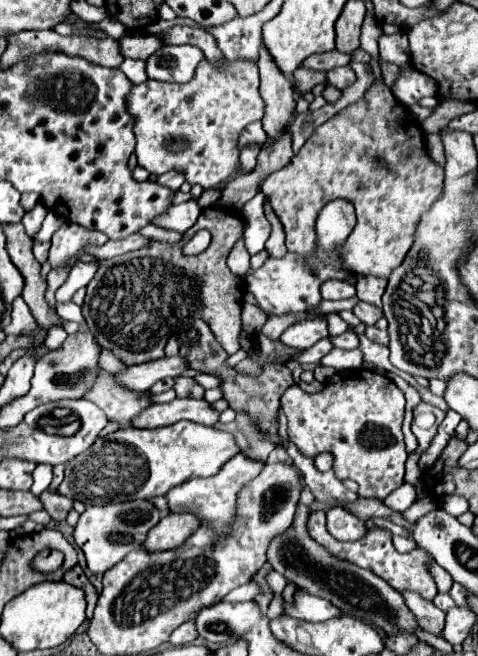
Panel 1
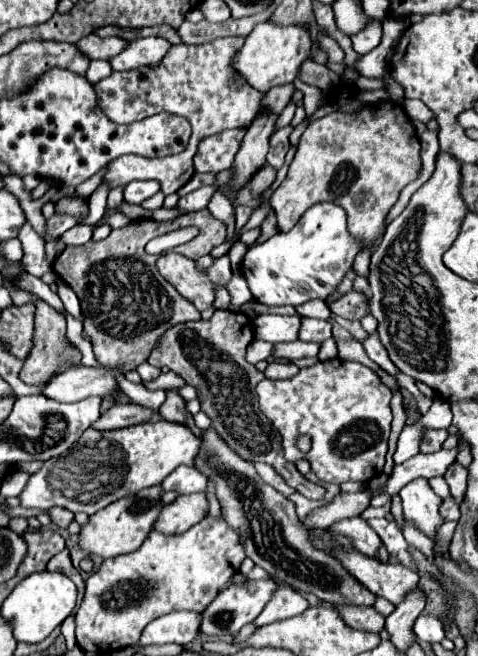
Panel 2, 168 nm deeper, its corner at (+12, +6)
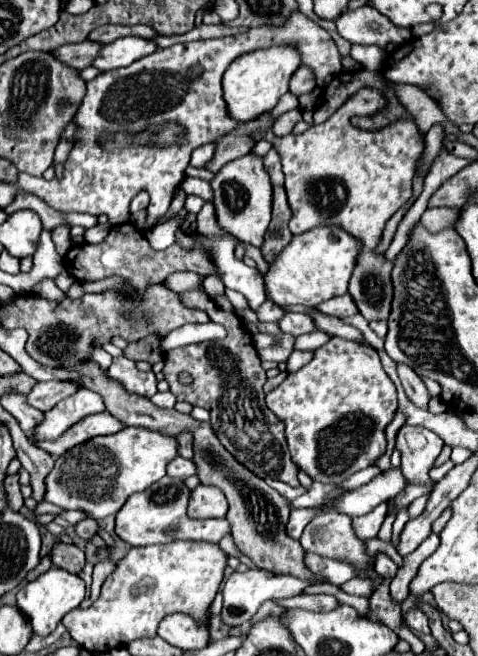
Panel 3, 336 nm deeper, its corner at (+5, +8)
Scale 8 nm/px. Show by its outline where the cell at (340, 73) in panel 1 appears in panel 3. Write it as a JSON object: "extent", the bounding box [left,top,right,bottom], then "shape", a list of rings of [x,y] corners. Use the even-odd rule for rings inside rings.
{"extent":[289,66,315,96],"shape":[[[301,66],[293,78],[291,78],[291,84],[289,84],[289,90],[295,94],[295,96],[301,96],[301,94],[307,94],[315,88],[315,74],[311,74],[311,70],[307,70],[305,66]]]}

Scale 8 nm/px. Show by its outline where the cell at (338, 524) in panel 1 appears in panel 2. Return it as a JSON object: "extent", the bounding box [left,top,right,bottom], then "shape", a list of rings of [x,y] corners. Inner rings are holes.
{"extent":[332,518,382,558],"shape":[[[362,518],[342,520],[340,524],[334,524],[332,528],[336,528],[336,532],[348,532],[356,548],[360,548],[360,552],[364,552],[366,556],[374,556],[374,558],[378,556],[378,550],[382,548],[382,540]]]}

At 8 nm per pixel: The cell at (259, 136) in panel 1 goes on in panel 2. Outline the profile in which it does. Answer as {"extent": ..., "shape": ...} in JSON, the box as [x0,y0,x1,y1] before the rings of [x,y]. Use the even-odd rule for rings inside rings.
{"extent":[194,128,244,172],"shape":[[[244,128],[228,130],[210,138],[204,138],[198,146],[198,152],[194,156],[194,168],[196,172],[220,172],[226,170],[232,162],[232,156],[236,156],[236,148],[240,148],[240,140],[244,138]]]}

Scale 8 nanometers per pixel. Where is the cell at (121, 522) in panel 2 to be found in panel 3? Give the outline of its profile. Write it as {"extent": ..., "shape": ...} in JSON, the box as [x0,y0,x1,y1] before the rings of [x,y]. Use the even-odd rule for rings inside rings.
{"extent":[115,476,229,546],"shape":[[[163,476],[151,488],[133,494],[123,508],[117,512],[115,534],[131,546],[151,546],[165,544],[173,540],[207,540],[219,542],[225,534],[229,534],[229,522],[225,518],[219,520],[191,520],[187,518],[187,500],[189,490],[183,486],[183,480]]]}

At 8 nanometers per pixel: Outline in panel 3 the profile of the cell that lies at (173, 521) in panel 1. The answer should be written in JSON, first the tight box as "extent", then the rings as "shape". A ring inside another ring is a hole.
{"extent":[187,484,227,518],"shape":[[[199,484],[189,498],[187,516],[189,518],[225,518],[227,514],[227,498],[215,486]]]}

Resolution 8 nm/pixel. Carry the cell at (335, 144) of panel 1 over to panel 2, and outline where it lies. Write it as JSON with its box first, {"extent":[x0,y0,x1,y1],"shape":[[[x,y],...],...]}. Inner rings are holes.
{"extent":[270,102,420,246],"shape":[[[380,102],[374,106],[366,106],[356,114],[346,112],[332,112],[312,124],[304,130],[300,136],[300,146],[296,150],[296,156],[292,164],[288,166],[288,174],[282,180],[282,184],[274,190],[270,204],[276,210],[278,216],[278,228],[280,232],[288,232],[296,226],[300,216],[312,208],[318,202],[336,202],[340,204],[348,214],[348,232],[360,240],[364,240],[368,246],[372,246],[378,236],[384,234],[384,218],[390,212],[390,208],[396,204],[402,188],[410,184],[418,172],[420,172],[420,142],[416,136],[416,128],[412,126],[410,118],[406,116],[404,108],[396,102]]]}

